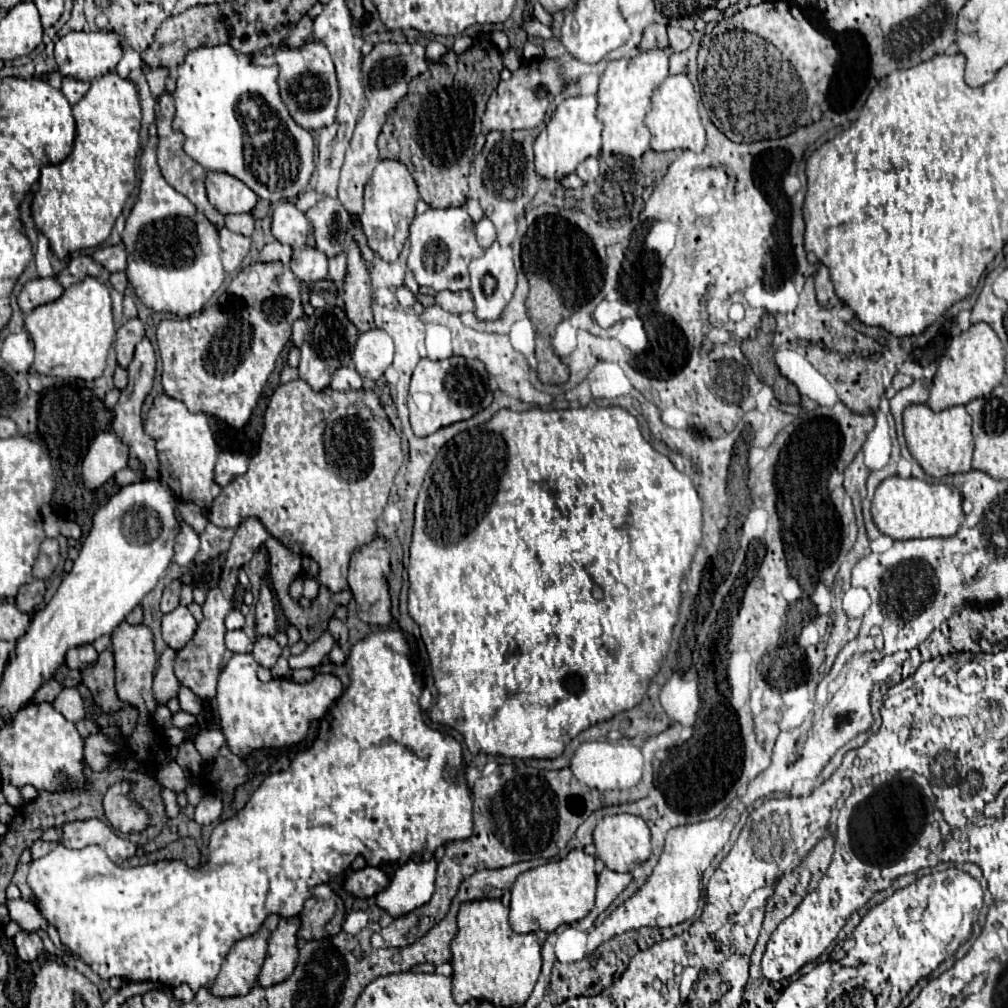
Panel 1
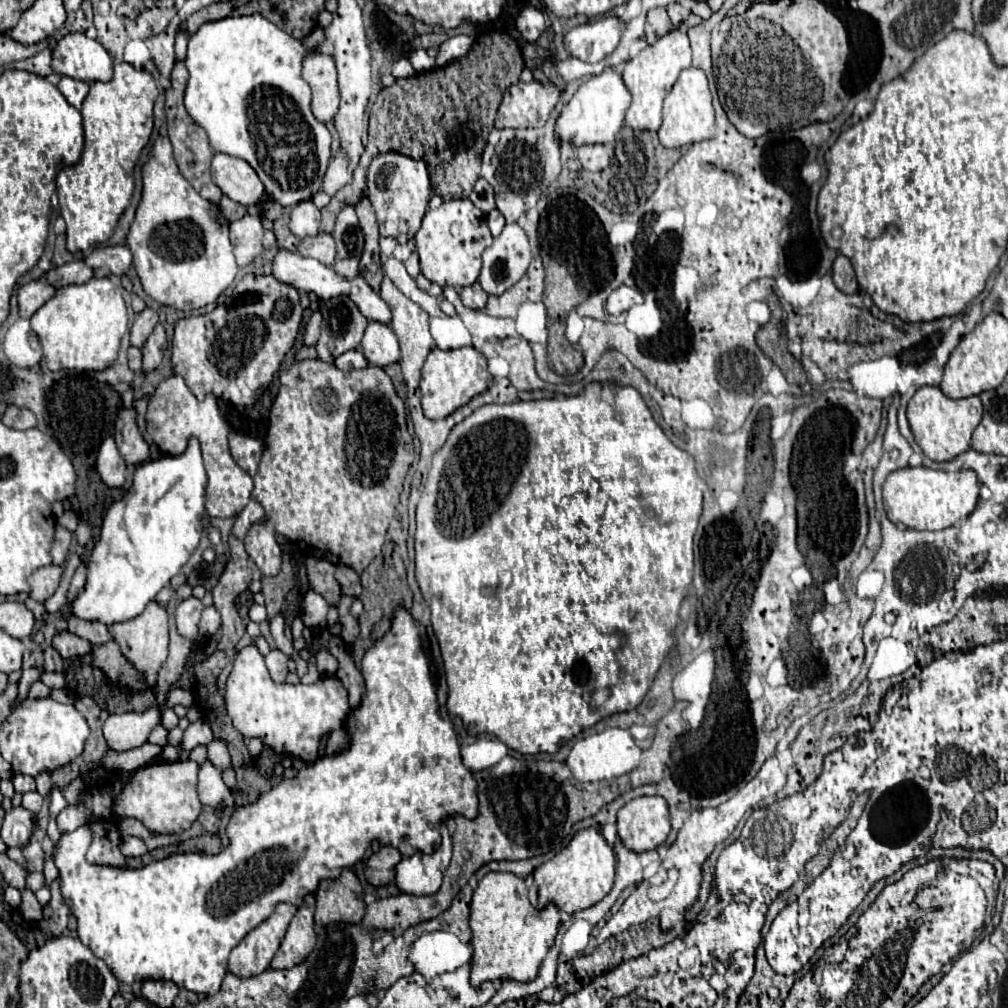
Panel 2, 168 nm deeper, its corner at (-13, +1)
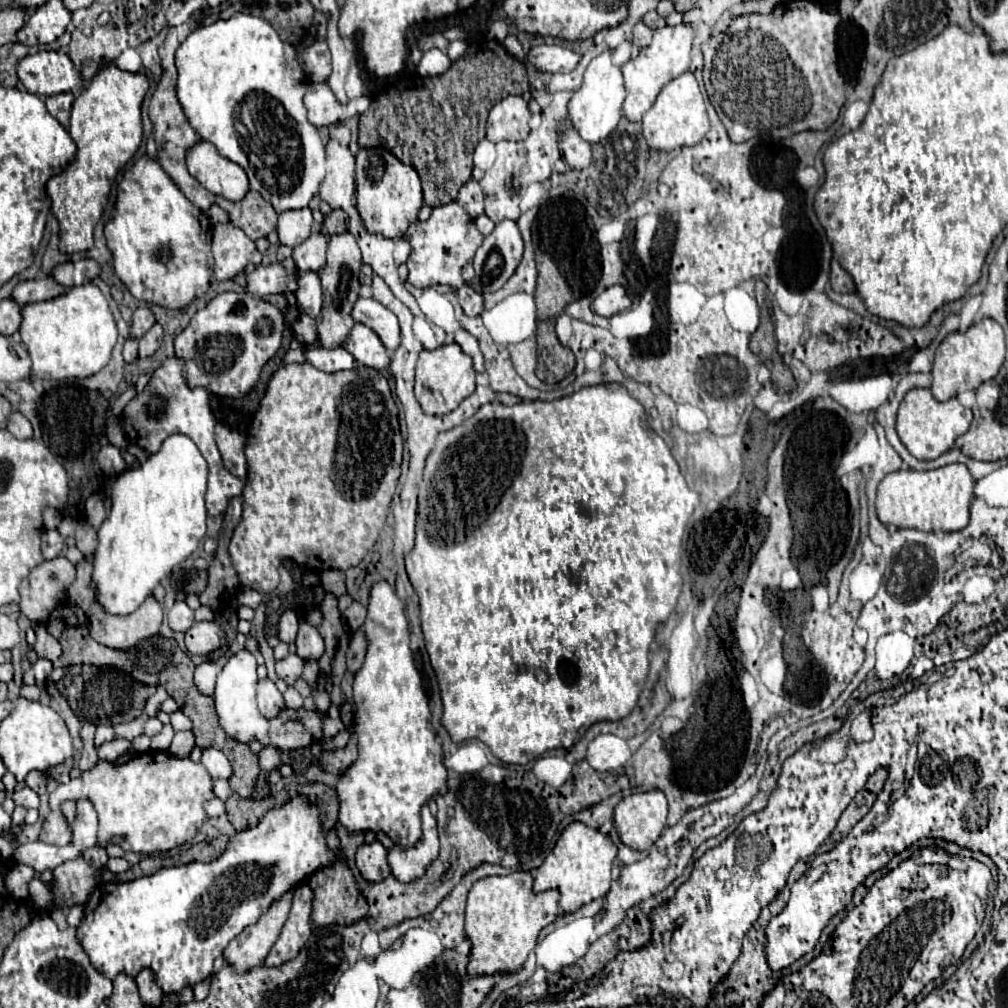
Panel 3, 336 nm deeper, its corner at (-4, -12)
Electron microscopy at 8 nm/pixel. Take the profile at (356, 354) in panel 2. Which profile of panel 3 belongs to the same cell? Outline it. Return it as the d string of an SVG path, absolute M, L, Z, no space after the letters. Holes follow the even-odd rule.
M318 344L310 346L306 350L306 358L312 366L316 366L322 372L340 372L340 370L354 370L358 362L346 348L336 348L336 350L324 350Z

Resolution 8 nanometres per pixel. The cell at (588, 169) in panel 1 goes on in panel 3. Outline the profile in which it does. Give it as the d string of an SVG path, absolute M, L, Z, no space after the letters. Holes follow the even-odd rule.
M570 126L560 136L560 152L562 152L566 164L574 170L584 170L592 164L590 144L582 142L582 138L578 138L578 132Z

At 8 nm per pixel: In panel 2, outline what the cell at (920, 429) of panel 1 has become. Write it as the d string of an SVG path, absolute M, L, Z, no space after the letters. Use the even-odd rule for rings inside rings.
M933 385L919 387L907 405L907 419L913 437L921 447L921 451L933 461L949 461L959 453L967 451L971 447L971 435L979 425L981 415L983 415L983 407L977 395L955 401L945 397L943 391Z

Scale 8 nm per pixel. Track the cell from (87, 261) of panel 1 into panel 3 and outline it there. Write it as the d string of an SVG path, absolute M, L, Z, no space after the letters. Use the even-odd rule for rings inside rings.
M44 276L44 278L34 278L28 282L20 282L14 288L12 298L26 306L32 302L42 302L42 300L52 300L56 296L62 296L66 292L66 288L62 284L58 284L52 276Z

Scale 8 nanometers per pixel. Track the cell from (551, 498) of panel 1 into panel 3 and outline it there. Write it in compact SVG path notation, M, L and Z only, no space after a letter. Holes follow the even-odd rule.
M600 384L600 386L588 386L582 388L578 392L574 392L572 396L564 396L560 400L552 400L552 402L520 402L514 406L504 406L500 402L492 402L482 406L482 410L478 410L478 414L474 414L472 418L468 418L466 422L462 422L460 426L444 432L438 436L436 440L436 448L430 452L430 456L426 458L426 468L424 468L424 478L418 484L418 518L416 518L416 544L414 548L404 556L404 564L406 564L406 572L408 578L416 590L416 594L420 596L420 620L422 620L422 632L424 632L424 640L426 640L426 652L430 656L430 664L436 672L438 684L440 684L440 692L442 692L442 704L444 704L444 714L442 714L442 726L448 730L452 742L460 744L464 740L480 740L484 742L492 754L506 762L506 764L528 764L530 760L542 756L548 750L556 750L556 748L570 748L574 746L584 732L596 724L596 722L616 722L622 720L624 716L628 716L632 712L632 708L638 702L638 696L644 688L646 676L648 676L648 654L650 654L650 644L654 640L656 634L656 626L666 622L668 616L672 614L678 596L682 592L682 576L680 576L680 548L682 548L682 534L684 534L684 526L688 522L688 518L692 516L694 508L698 504L698 494L694 490L688 488L684 476L678 470L678 464L674 460L674 456L670 454L668 446L664 444L664 440L650 428L648 424L648 416L642 408L642 404L634 398L630 398L628 390L622 384Z

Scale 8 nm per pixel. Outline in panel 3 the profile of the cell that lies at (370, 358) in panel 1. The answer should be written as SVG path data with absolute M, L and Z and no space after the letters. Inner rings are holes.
M354 324L354 330L344 346L360 364L376 370L384 370L390 364L390 356L386 354L386 348L382 346L380 338L362 324Z

